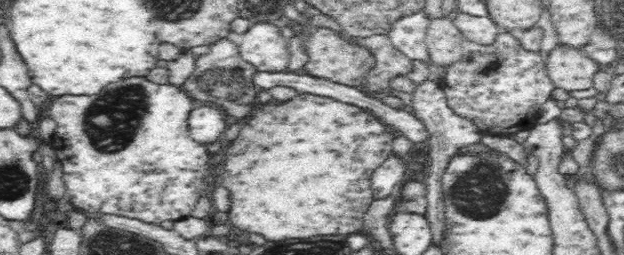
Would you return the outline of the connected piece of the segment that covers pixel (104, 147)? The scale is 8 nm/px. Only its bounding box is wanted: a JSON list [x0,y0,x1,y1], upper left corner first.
[44,77,210,224]

